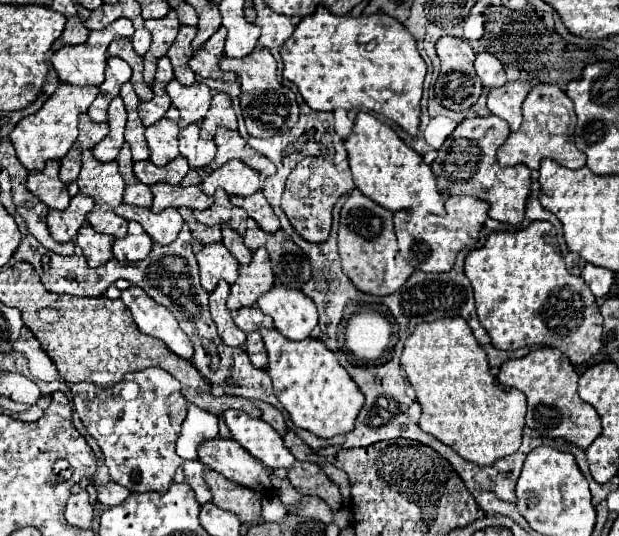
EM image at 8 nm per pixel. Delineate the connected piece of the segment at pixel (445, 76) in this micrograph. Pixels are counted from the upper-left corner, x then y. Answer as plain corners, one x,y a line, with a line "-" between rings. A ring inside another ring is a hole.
443,36
437,40
437,54
441,58
441,74
439,82
435,82
435,94
441,98
441,104
449,110
461,112
471,108
477,98
483,94
483,84
477,80
477,72
473,68
475,52
469,46
469,42
455,38
455,36

